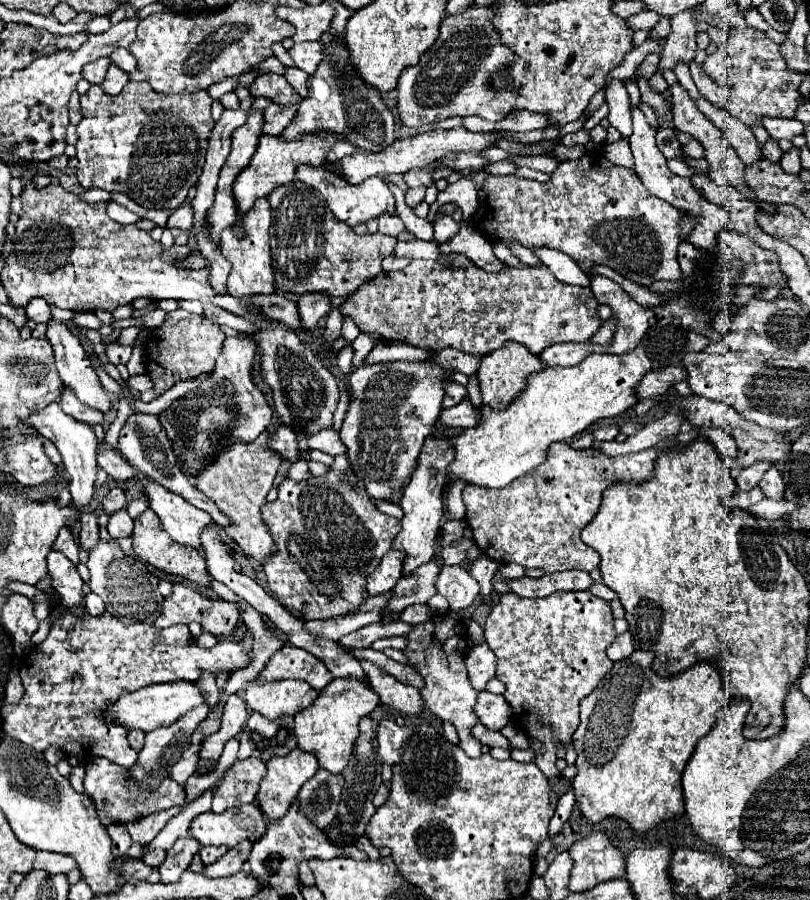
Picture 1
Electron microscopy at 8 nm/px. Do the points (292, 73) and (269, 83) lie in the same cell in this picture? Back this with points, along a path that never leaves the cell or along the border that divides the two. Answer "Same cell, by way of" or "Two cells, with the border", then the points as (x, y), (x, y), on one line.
Two cells, with the border (284, 75), (284, 77), (289, 81), (289, 84), (293, 86), (294, 91), (297, 91), (298, 95), (302, 96), (302, 99)

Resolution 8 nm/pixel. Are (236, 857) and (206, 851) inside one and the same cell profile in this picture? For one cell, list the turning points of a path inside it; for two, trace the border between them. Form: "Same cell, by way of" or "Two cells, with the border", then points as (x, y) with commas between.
Two cells, with the border (205, 866), (209, 866), (209, 864), (214, 864), (217, 860), (219, 860), (219, 858), (221, 858), (221, 856), (224, 856), (228, 852), (228, 849)

